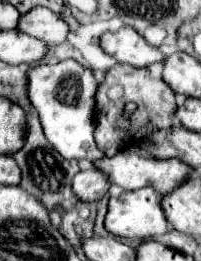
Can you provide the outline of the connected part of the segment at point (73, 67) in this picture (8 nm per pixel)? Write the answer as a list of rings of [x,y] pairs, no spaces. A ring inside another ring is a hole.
[[[63,60],[57,64],[37,64],[37,66],[31,66],[27,72],[29,102],[39,114],[45,138],[63,158],[97,160],[105,156],[97,148],[93,138],[93,130],[95,130],[93,96],[97,92],[97,86],[99,84],[93,72],[89,68],[83,68],[75,60]]]

